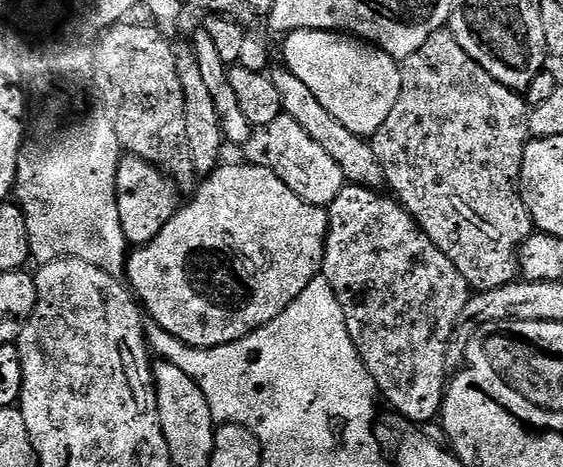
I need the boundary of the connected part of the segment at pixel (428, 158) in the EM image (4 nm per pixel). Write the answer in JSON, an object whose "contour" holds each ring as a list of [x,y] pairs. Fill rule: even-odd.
{"contour":[[[449,29],[433,33],[417,53],[402,60],[399,72],[401,97],[370,140],[377,161],[381,161],[386,186],[395,190],[394,198],[414,217],[429,241],[457,265],[468,288],[481,292],[516,282],[517,252],[533,233],[531,215],[519,193],[519,174],[529,142],[526,98],[485,73]]]}

